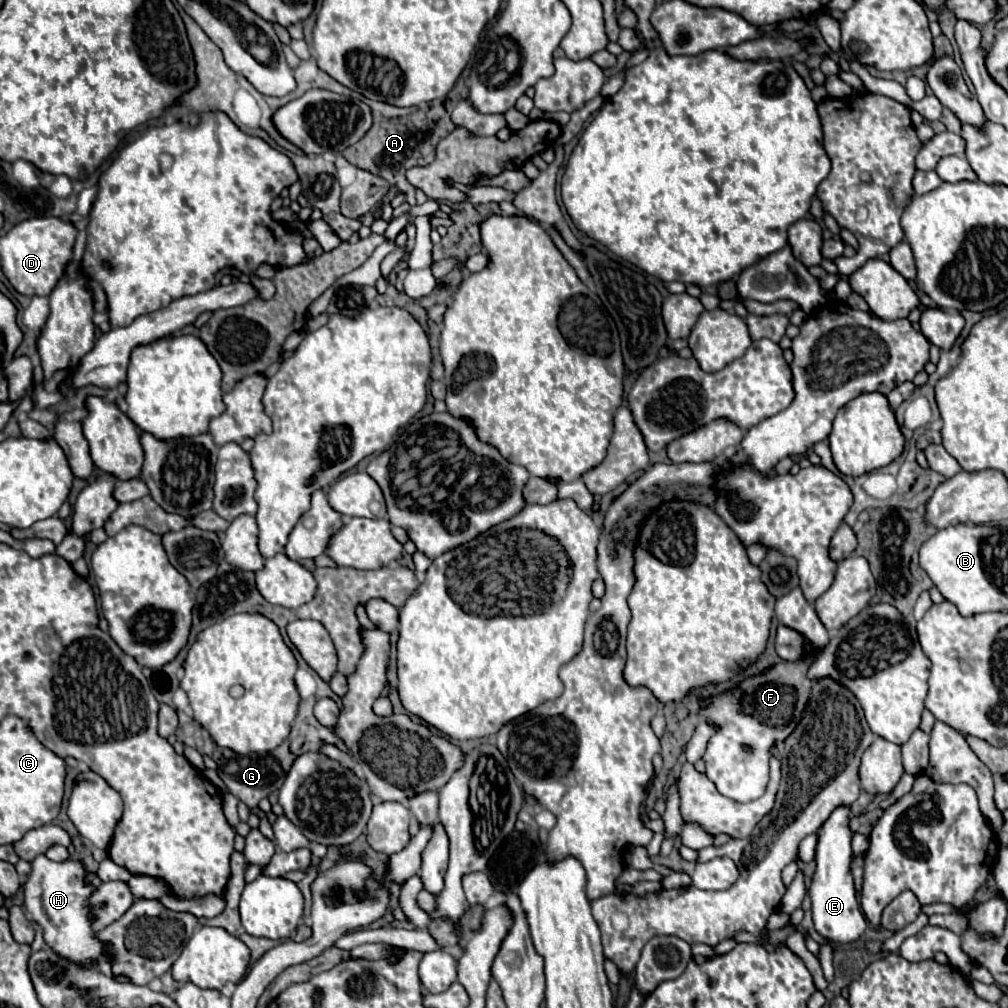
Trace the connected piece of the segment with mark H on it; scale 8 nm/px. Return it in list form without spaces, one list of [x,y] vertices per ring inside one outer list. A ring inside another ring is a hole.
[[[40,854],[32,862],[32,874],[24,882],[24,908],[30,918],[44,928],[46,944],[62,958],[82,964],[88,964],[90,960],[108,960],[102,956],[104,948],[98,942],[88,916],[88,896],[98,884],[98,878],[90,886],[84,884],[84,868],[78,860],[52,862]]]

